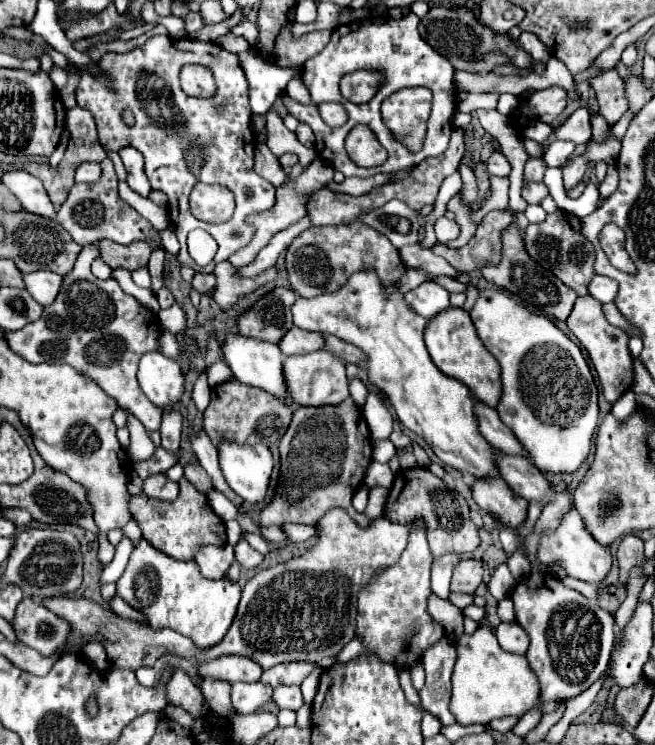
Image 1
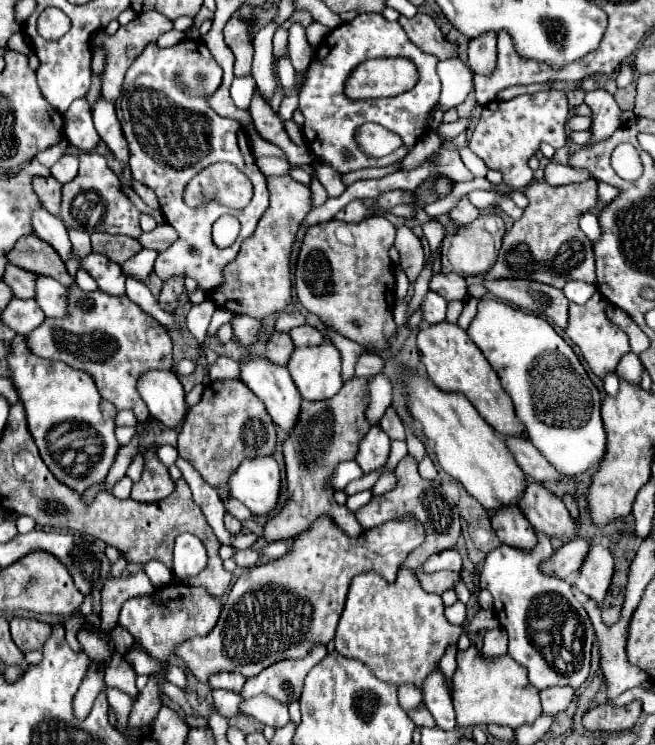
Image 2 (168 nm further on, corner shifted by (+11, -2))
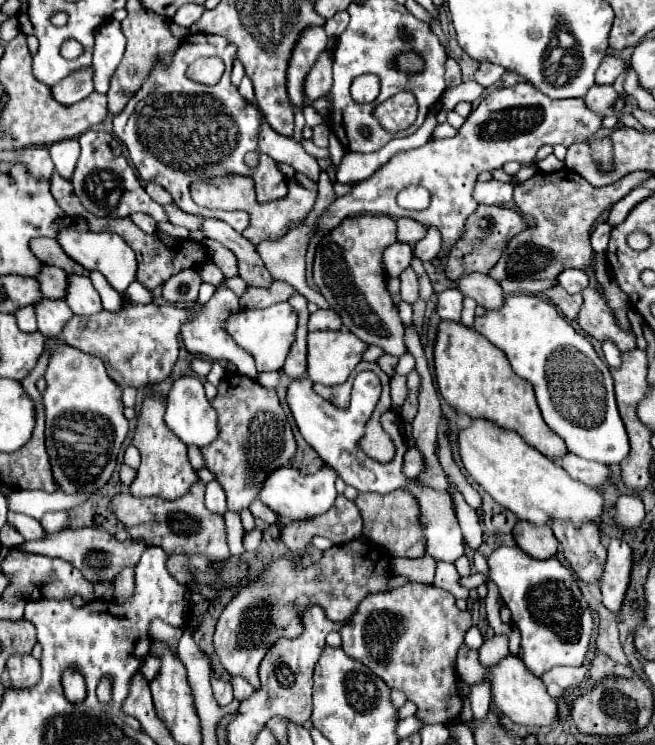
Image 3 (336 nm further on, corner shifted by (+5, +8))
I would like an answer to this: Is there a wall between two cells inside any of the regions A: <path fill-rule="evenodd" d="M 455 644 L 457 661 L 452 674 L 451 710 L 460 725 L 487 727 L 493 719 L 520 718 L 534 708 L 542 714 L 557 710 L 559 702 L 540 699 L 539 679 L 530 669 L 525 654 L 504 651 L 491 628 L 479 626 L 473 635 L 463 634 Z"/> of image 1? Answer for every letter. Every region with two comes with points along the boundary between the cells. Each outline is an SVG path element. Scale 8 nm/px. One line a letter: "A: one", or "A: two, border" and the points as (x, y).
A: one

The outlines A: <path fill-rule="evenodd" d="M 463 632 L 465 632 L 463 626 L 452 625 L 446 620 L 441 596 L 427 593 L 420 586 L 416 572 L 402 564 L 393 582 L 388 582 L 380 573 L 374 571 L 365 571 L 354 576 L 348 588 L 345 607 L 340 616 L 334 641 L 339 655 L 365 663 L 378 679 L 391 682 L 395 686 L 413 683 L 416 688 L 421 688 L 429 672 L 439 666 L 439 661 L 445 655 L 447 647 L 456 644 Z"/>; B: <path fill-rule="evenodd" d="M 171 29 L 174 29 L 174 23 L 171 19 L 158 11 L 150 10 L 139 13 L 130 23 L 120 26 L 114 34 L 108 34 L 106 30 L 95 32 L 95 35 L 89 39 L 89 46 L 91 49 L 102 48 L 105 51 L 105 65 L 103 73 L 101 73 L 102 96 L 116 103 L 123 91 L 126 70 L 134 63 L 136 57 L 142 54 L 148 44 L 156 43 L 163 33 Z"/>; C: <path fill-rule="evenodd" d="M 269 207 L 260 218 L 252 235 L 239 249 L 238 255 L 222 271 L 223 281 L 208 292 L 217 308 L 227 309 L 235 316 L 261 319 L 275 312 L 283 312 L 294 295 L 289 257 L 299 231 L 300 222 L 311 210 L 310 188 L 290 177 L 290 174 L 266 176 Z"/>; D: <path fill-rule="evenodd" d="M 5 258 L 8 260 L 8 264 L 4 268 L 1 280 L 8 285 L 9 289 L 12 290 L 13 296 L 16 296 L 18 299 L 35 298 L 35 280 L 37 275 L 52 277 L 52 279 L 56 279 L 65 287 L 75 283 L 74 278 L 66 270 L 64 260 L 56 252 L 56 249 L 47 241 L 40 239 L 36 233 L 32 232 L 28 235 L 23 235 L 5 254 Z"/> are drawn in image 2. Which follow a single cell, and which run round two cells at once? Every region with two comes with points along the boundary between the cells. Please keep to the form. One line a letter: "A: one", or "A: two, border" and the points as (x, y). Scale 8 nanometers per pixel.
A: one
B: one
C: one
D: two, border (8, 264), (15, 264), (36, 275)

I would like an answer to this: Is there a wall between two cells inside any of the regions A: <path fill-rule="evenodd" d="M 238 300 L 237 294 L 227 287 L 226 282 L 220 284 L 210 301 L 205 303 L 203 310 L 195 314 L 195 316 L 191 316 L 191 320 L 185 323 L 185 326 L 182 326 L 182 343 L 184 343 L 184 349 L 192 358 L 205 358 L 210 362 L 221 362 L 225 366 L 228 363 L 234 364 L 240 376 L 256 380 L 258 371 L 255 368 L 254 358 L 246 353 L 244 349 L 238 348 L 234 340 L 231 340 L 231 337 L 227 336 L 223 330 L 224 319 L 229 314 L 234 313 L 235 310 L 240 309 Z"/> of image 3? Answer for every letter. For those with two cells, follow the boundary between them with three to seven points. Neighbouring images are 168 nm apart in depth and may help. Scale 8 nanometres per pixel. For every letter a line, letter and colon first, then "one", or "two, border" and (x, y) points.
A: one

